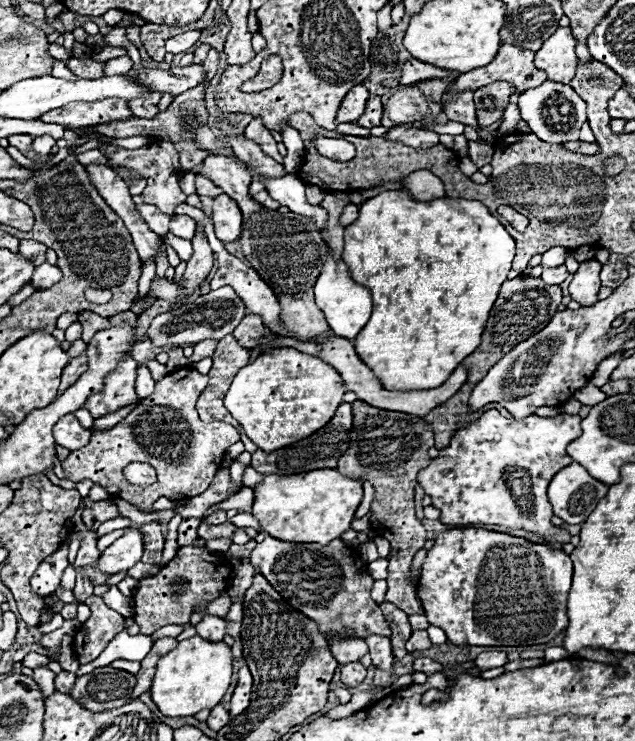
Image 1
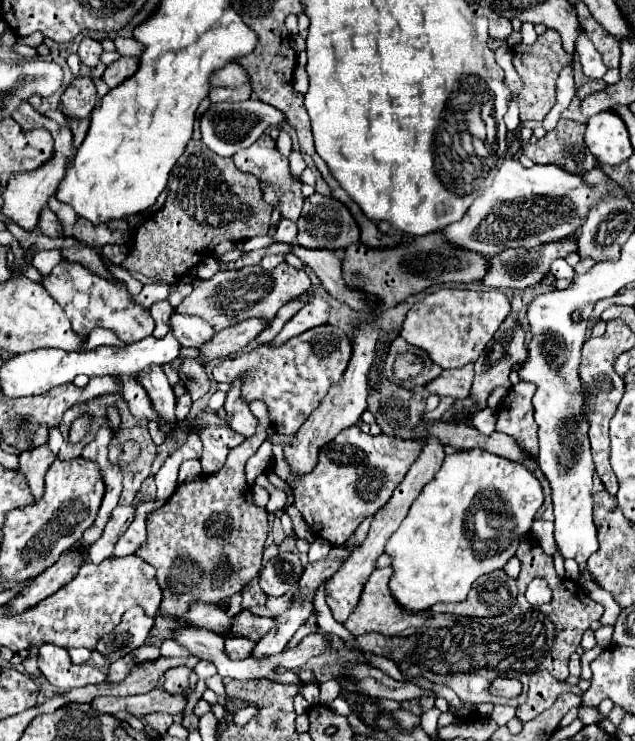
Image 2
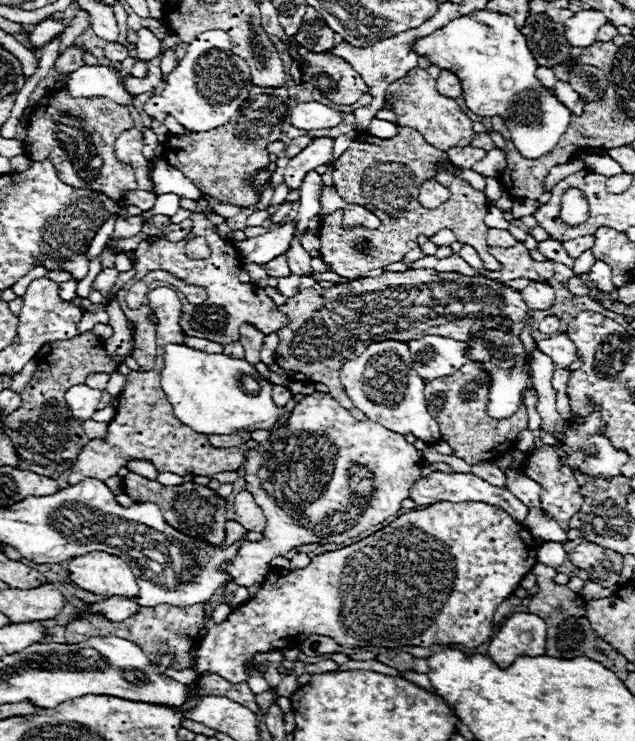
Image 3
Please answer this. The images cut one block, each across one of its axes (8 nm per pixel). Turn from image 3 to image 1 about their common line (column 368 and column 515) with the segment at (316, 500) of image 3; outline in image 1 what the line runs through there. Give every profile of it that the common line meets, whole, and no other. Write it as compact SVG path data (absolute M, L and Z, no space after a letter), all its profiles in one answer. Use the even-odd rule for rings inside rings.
M488 410L472 426L462 428L454 434L450 446L440 450L440 456L434 458L430 466L418 474L418 482L422 484L424 492L432 496L432 506L442 512L440 522L446 526L498 524L510 528L524 528L544 538L552 538L554 542L568 544L572 534L550 522L552 506L548 504L546 488L558 470L572 464L572 458L566 454L566 446L576 440L576 436L580 436L580 420L580 416L570 414L558 414L554 418L540 418L532 414L516 422L502 418L498 410Z

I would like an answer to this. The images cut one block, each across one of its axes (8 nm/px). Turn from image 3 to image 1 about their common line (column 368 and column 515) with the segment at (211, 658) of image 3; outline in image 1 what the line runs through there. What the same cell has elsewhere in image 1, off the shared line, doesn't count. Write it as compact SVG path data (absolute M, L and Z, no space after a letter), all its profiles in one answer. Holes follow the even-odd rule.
M452 528L446 532L440 532L436 536L434 548L426 554L426 560L422 564L420 578L416 582L418 598L424 608L424 614L432 626L438 626L446 632L448 640L454 644L468 644L468 646L532 646L532 644L544 644L550 642L556 634L560 634L568 626L568 616L566 616L566 598L570 590L570 580L572 580L572 560L564 550L546 546L546 544L536 544L526 538L518 538L512 534L502 534L502 532L490 532L482 528Z

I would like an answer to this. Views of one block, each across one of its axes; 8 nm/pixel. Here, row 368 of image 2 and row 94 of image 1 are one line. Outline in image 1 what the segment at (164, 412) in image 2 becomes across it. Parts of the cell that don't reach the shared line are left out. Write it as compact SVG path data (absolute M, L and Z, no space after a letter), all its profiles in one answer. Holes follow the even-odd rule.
M148 92L148 96L140 96L136 100L130 100L130 108L134 112L136 118L154 118L160 110L158 110L158 102L160 102L162 94L158 92Z

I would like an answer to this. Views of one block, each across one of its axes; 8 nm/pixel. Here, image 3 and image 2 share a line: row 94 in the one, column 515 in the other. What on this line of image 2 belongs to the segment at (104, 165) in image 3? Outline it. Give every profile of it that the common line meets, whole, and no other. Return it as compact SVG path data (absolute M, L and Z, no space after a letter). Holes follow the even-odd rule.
M546 30L542 36L538 36L538 40L532 46L526 46L524 42L516 44L512 48L512 52L514 52L512 64L514 64L514 68L522 80L522 90L518 94L520 120L522 122L526 122L526 120L538 120L540 122L540 120L544 120L544 116L548 114L548 110L554 104L558 74L566 64L573 65L573 56L562 48L560 34L556 34L554 30Z

